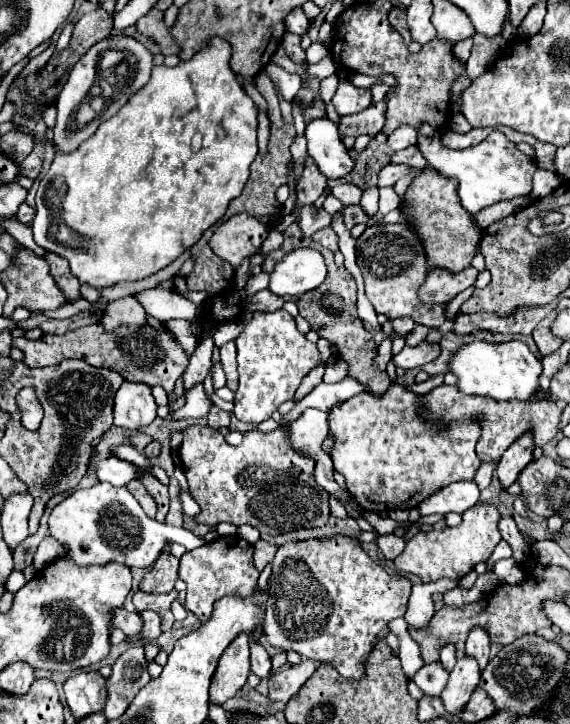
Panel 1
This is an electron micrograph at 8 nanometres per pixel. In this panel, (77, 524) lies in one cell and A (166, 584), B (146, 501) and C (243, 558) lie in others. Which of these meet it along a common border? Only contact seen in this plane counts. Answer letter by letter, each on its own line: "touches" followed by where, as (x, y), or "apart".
A: touches (157, 557)
B: touches (139, 503)
C: touches (197, 547)

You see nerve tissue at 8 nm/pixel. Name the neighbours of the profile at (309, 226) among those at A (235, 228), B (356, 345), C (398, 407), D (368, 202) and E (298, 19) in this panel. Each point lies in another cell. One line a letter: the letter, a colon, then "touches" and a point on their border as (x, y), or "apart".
A: apart
B: touches (301, 232)
C: apart
D: apart
E: apart

